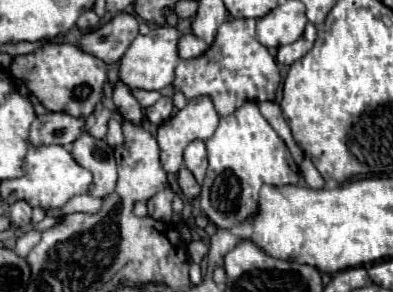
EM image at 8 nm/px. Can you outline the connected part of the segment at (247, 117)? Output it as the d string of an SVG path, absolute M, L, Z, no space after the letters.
M246 102L242 108L238 108L234 114L226 116L220 120L214 136L206 142L208 150L208 172L206 180L202 184L200 192L200 206L204 214L218 226L218 228L232 228L236 224L242 224L250 220L252 216L258 214L258 192L262 184L274 184L274 186L284 186L284 184L294 184L300 180L300 174L288 160L288 148L284 140L274 132L274 128L264 120L260 114L260 108L252 102Z

